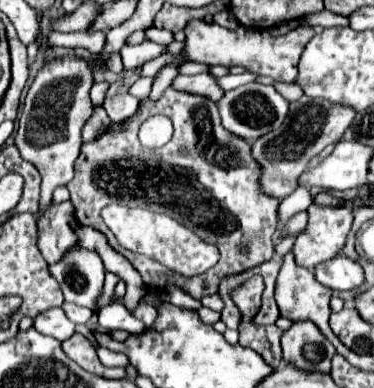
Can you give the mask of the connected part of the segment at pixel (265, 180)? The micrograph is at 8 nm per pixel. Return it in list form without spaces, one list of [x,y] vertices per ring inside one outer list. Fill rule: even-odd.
[[[302,96],[296,102],[290,102],[290,112],[284,118],[282,126],[272,134],[264,134],[262,138],[252,142],[252,158],[260,164],[260,192],[272,198],[286,198],[296,190],[298,176],[306,170],[312,156],[322,152],[328,144],[336,144],[346,128],[352,124],[356,110],[342,104],[330,104],[328,100],[314,100],[310,96]]]

